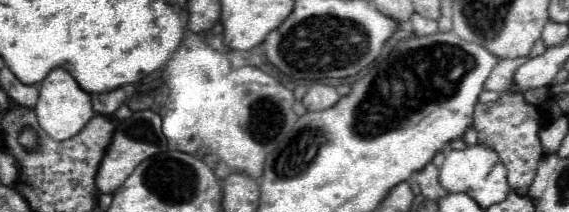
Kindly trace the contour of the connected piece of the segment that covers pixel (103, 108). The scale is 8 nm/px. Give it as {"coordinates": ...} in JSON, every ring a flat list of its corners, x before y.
{"coordinates":[[115,89,111,93,101,93,101,95,91,95,93,101,93,111,97,115,113,115,119,105,125,103,125,91,123,89]]}

